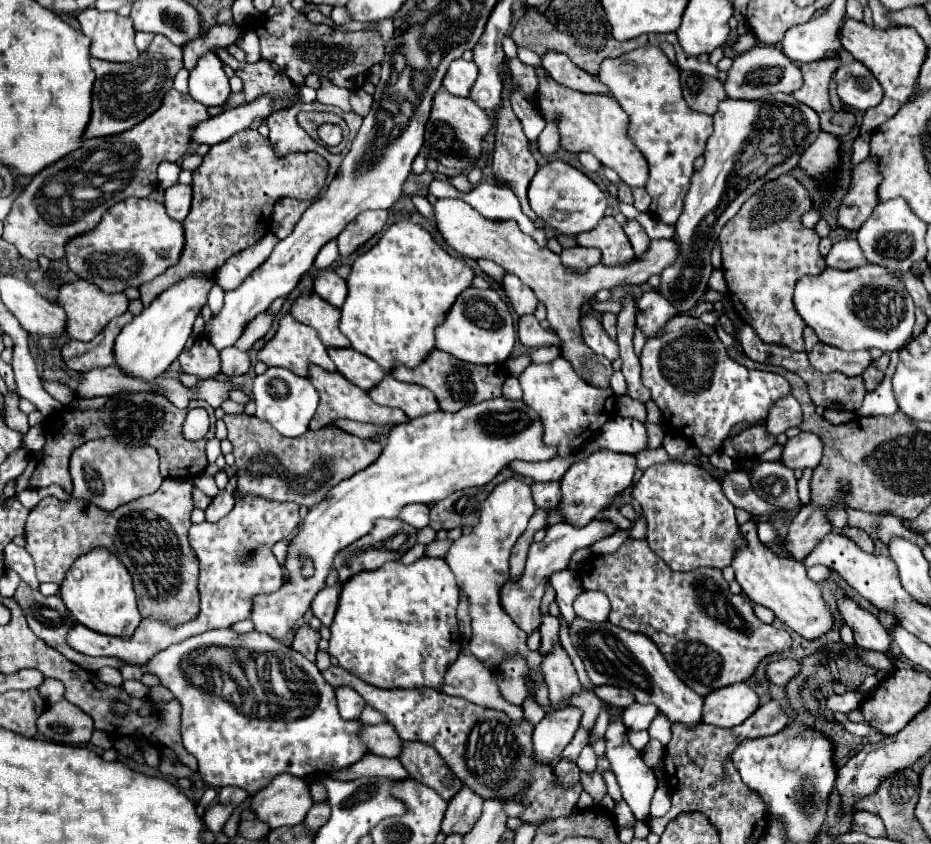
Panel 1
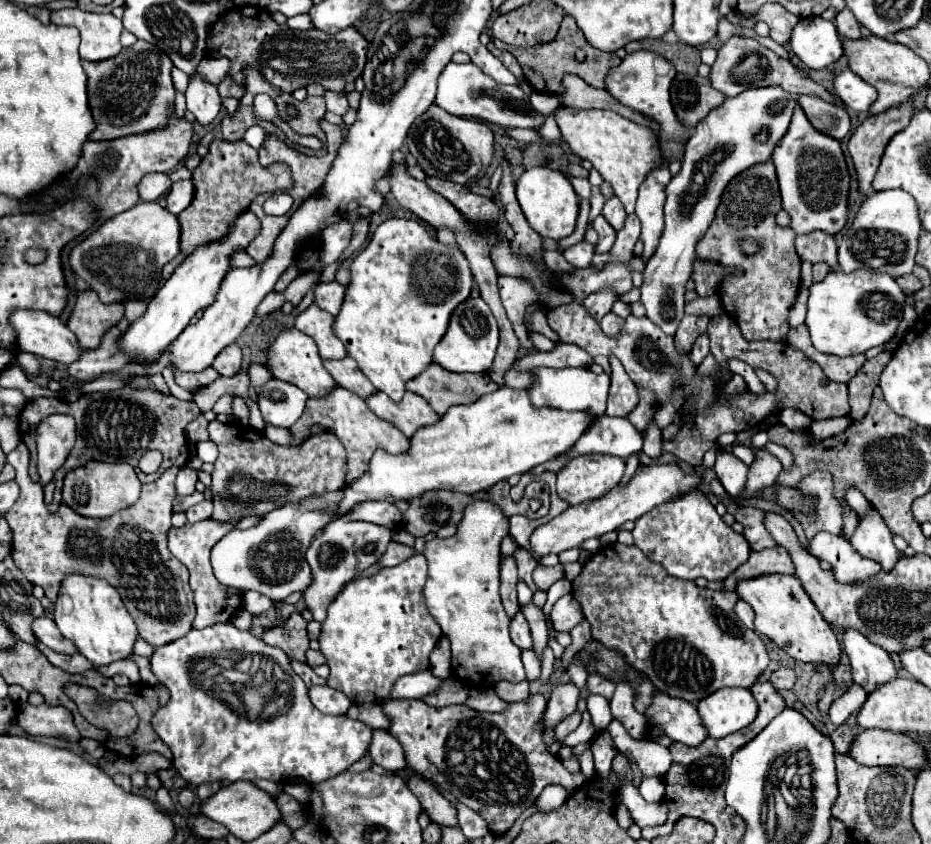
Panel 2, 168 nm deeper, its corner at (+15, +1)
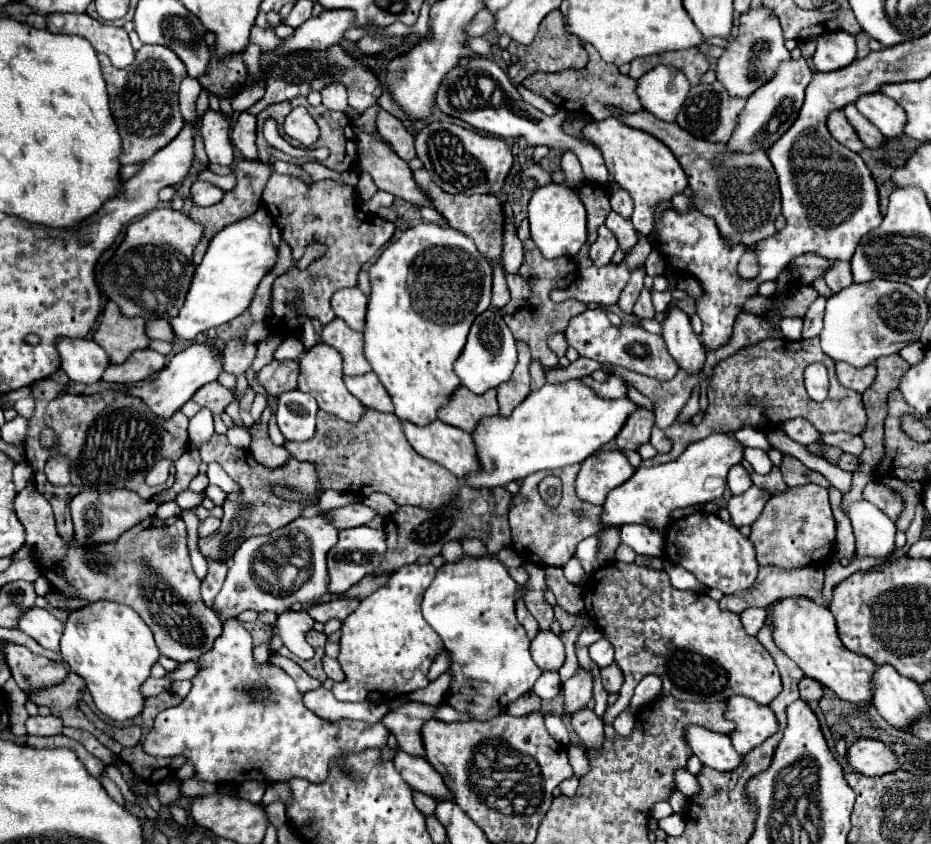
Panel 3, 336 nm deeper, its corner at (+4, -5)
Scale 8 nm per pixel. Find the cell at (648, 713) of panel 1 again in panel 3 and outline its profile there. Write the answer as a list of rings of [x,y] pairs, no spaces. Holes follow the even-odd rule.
[[[646,675],[636,691],[634,691],[634,697],[632,697],[632,703],[630,703],[630,711],[638,711],[640,707],[644,707],[648,701],[656,699],[658,695],[662,693],[662,683],[660,683],[660,675]]]

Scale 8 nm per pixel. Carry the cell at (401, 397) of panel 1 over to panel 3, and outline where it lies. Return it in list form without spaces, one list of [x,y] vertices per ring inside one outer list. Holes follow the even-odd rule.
[[[436,419],[434,423],[426,425],[426,427],[418,427],[412,425],[410,421],[402,421],[404,425],[404,433],[408,443],[414,447],[416,453],[420,453],[422,457],[442,465],[444,469],[448,469],[450,473],[454,473],[458,479],[464,479],[466,475],[470,475],[472,471],[480,469],[480,463],[476,461],[476,445],[472,443],[472,435],[466,431],[460,431],[452,425],[444,425],[440,419]]]

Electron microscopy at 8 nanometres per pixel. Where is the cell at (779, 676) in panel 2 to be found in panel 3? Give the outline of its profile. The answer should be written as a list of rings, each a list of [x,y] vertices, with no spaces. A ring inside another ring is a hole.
[[[808,677],[800,681],[800,697],[804,701],[820,701],[822,695],[824,695],[824,687],[818,681],[808,679]]]

